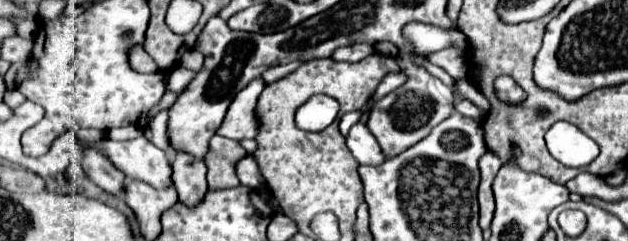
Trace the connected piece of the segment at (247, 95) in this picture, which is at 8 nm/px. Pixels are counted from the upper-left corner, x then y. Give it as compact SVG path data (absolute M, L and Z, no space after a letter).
M262 77L254 79L250 85L234 97L228 107L228 113L218 129L218 135L228 139L254 139L258 135L258 117L256 117L256 101L260 97L260 89L264 87Z

